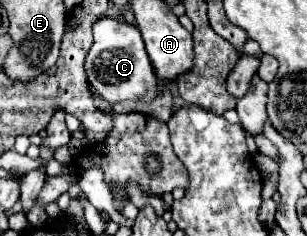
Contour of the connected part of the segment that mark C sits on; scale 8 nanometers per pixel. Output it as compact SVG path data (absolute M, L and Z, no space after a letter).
M99 18L93 24L95 42L85 60L87 80L93 92L97 92L107 102L121 102L121 100L153 100L157 92L157 76L155 68L147 56L143 38L139 30L123 20L115 18Z

